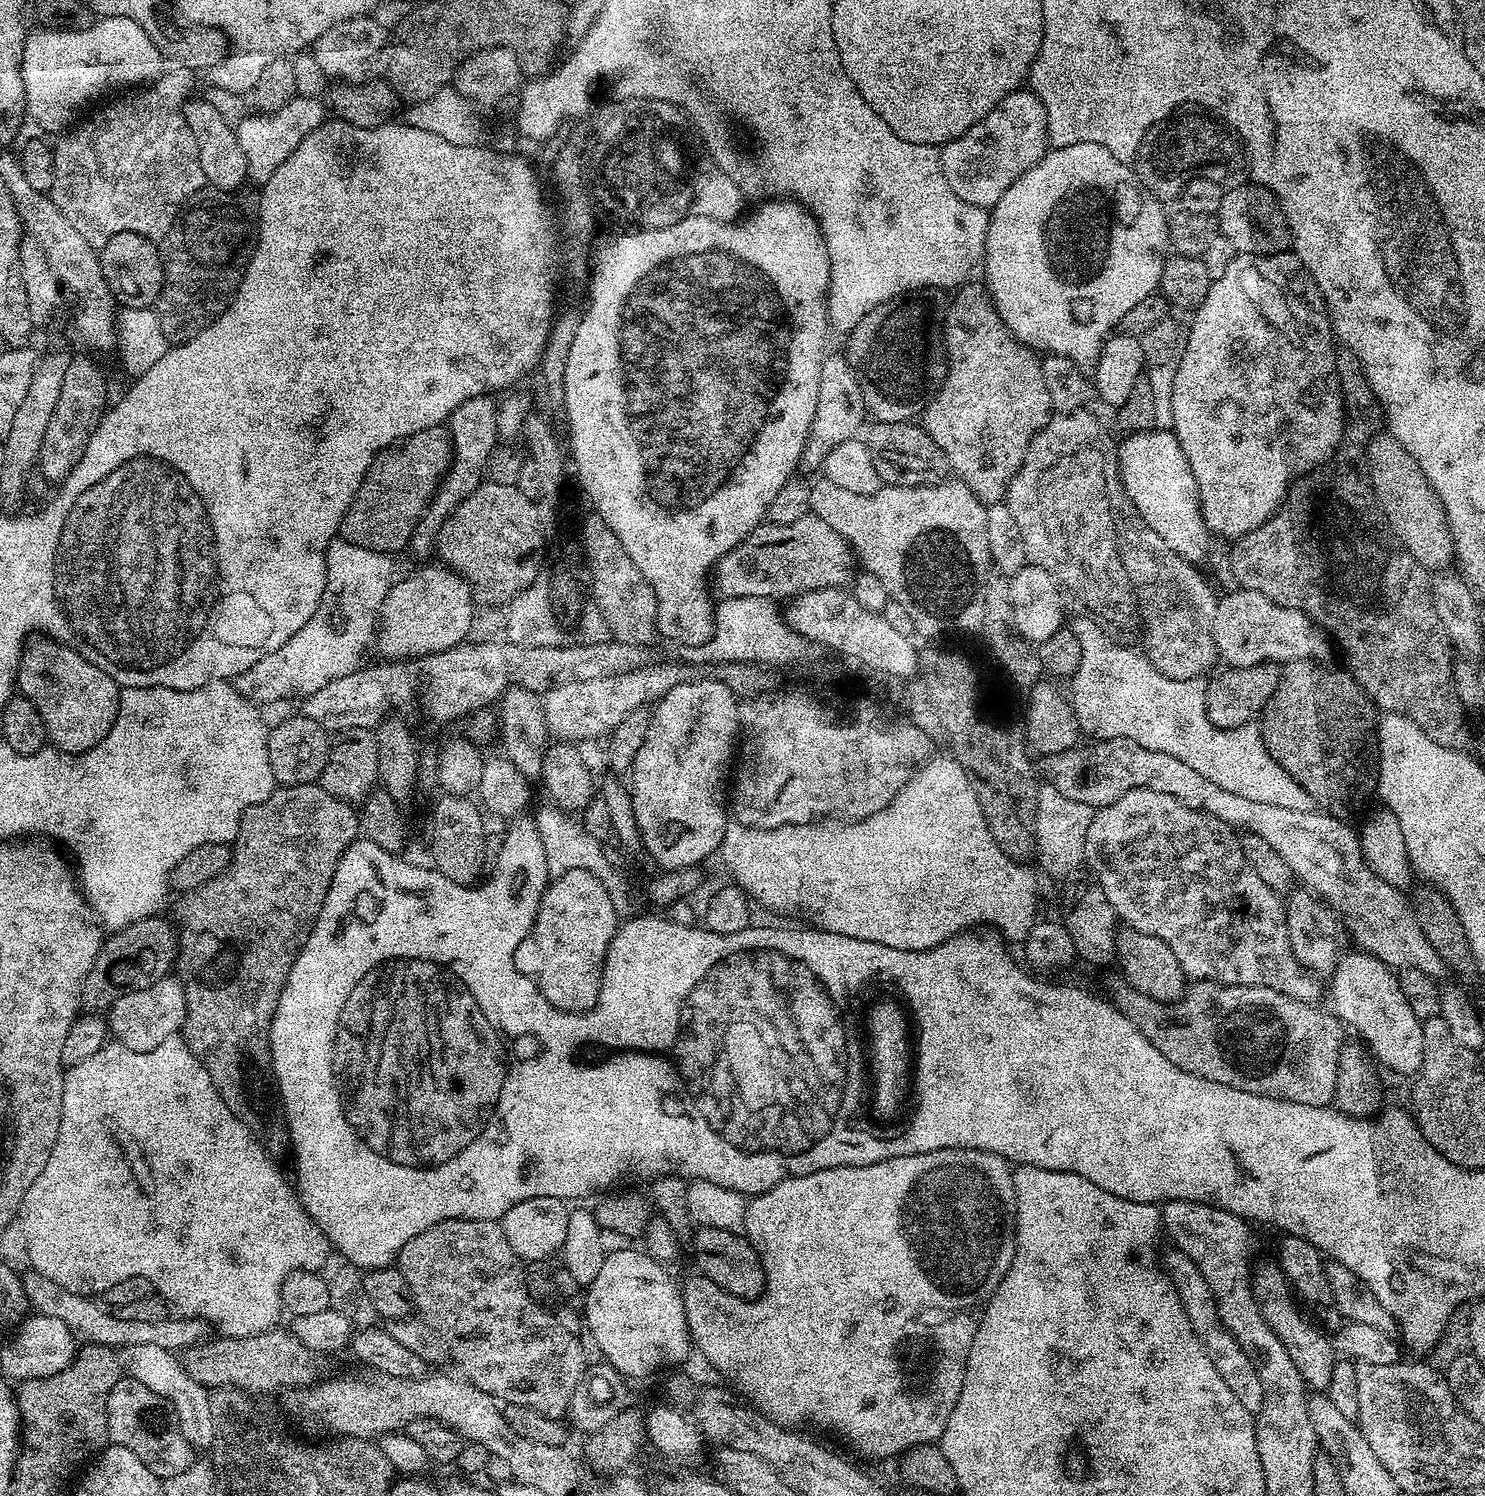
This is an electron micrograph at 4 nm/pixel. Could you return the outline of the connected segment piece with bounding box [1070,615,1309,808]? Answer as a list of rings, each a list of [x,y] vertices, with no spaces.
[[[1077,615],[1075,619],[1070,627],[1078,642],[1082,642],[1082,666],[1078,666],[1076,675],[1071,677],[1070,699],[1081,733],[1088,735],[1089,732],[1096,740],[1133,740],[1146,750],[1178,758],[1178,762],[1184,762],[1190,770],[1202,774],[1202,778],[1210,778],[1214,786],[1222,786],[1222,790],[1230,790],[1230,794],[1240,794],[1242,798],[1251,798],[1254,802],[1270,802],[1270,806],[1281,804],[1287,808],[1304,808],[1309,803],[1306,790],[1296,785],[1286,770],[1270,758],[1255,723],[1243,724],[1240,728],[1216,728],[1212,725],[1204,709],[1206,684],[1203,679],[1166,678],[1166,674],[1159,672],[1135,647],[1125,646],[1107,636],[1089,616]]]

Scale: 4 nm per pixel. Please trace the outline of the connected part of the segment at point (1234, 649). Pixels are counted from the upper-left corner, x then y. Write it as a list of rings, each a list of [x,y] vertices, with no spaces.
[[[1235,591],[1219,597],[1212,627],[1217,657],[1225,660],[1223,663],[1227,667],[1283,666],[1289,660],[1316,660],[1327,654],[1329,637],[1308,617],[1308,613],[1276,604],[1257,592]]]

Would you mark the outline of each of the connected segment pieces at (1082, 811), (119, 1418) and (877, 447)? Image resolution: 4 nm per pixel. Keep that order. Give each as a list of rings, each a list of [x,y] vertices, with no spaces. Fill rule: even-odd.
[[[1043,783],[1036,793],[1036,814],[1033,817],[1033,828],[1036,836],[1036,858],[1039,858],[1041,866],[1050,876],[1073,875],[1078,866],[1084,861],[1085,834],[1089,828],[1089,822],[1095,815],[1095,809],[1084,803],[1074,802],[1058,794],[1058,790],[1052,784]]]
[[[123,1375],[114,1384],[107,1398],[107,1432],[109,1443],[130,1449],[141,1459],[142,1464],[161,1480],[173,1479],[184,1473],[194,1460],[194,1448],[181,1430],[172,1424],[162,1424],[156,1418],[156,1410],[162,1400],[138,1380]]]
[[[879,422],[873,423],[866,432],[866,443],[870,450],[870,458],[874,462],[874,470],[878,470],[878,478],[885,485],[910,486],[921,488],[924,484],[941,483],[949,475],[948,459],[931,438],[924,433],[923,427],[916,422]]]

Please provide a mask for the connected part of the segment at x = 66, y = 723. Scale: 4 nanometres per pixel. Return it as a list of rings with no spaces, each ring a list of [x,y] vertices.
[[[40,638],[37,644],[27,645],[18,669],[19,684],[19,691],[29,700],[33,700],[37,708],[48,714],[53,712],[61,720],[61,724],[51,725],[50,736],[54,744],[56,740],[55,747],[64,754],[83,754],[95,748],[97,744],[101,744],[118,714],[122,688],[116,683],[116,679],[105,668],[101,668],[95,660],[89,660],[85,653],[67,643],[57,642],[51,638]]]

